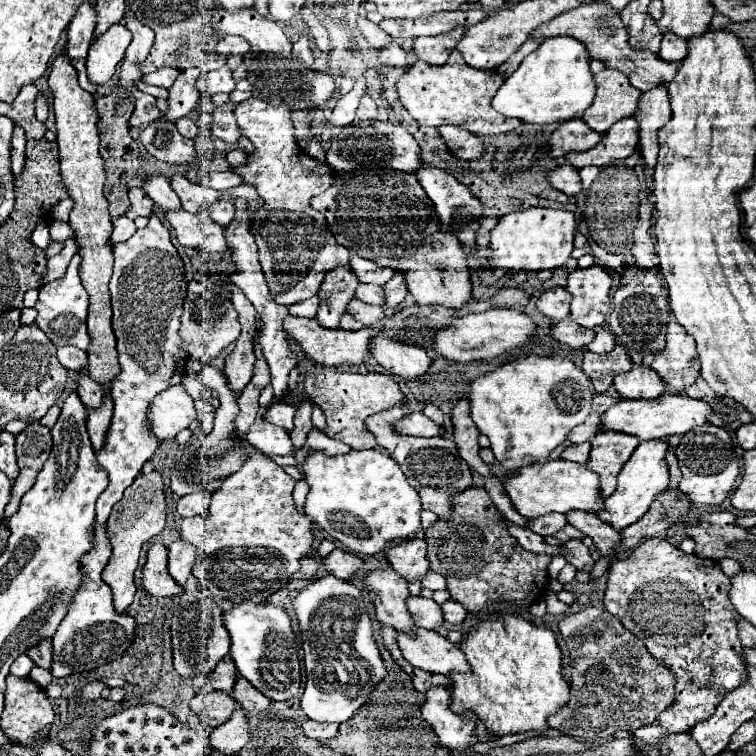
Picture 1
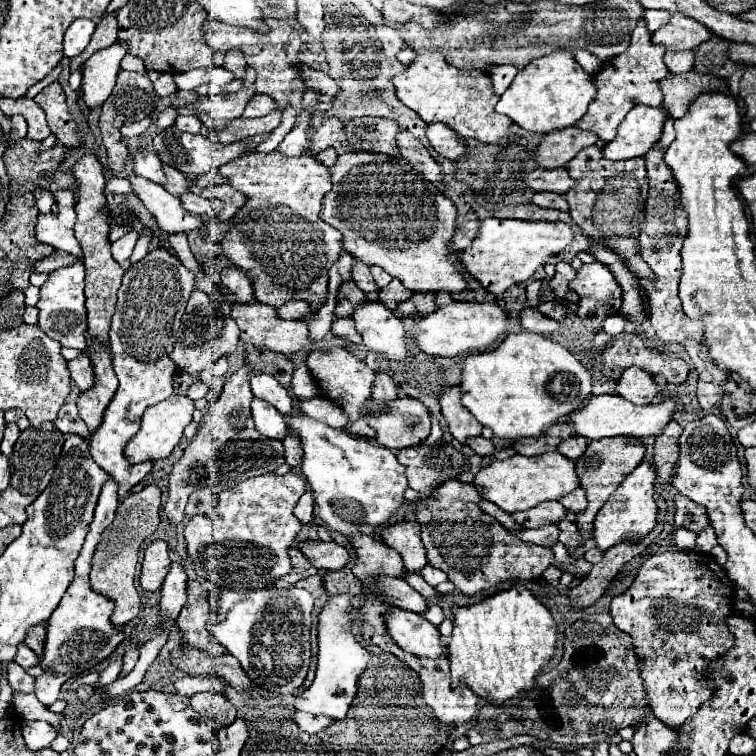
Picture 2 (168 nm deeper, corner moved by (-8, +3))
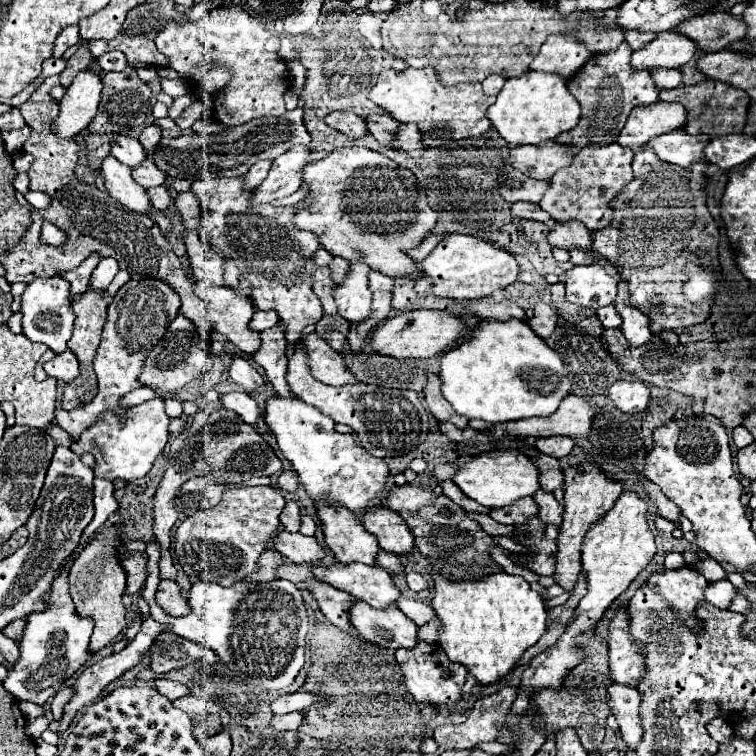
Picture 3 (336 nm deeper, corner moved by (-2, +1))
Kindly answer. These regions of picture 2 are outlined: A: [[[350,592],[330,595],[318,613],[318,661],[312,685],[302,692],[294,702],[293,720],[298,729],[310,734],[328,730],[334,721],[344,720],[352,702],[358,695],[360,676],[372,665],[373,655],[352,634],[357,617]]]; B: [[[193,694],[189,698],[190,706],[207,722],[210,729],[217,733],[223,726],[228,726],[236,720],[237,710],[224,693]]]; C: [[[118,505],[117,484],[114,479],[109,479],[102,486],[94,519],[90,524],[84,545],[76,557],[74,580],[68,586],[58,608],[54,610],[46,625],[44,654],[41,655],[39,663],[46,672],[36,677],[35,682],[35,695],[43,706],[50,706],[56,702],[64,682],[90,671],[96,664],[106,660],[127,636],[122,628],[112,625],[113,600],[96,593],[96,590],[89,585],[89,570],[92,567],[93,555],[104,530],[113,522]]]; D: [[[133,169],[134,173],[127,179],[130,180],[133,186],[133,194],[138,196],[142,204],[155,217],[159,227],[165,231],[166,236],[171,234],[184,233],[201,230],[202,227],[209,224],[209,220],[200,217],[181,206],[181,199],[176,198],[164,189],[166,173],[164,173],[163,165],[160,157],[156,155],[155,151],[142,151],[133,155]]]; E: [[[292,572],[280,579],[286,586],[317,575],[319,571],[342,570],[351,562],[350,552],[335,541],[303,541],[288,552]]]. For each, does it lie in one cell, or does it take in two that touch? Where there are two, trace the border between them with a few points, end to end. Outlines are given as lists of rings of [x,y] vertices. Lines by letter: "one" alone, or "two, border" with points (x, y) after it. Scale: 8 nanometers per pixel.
A: two, border (295, 711), (300, 710), (313, 714), (323, 714), (335, 720)
B: one
C: one
D: two, border (134, 173), (149, 179), (163, 185)
E: two, border (298, 546), (301, 552), (319, 570)

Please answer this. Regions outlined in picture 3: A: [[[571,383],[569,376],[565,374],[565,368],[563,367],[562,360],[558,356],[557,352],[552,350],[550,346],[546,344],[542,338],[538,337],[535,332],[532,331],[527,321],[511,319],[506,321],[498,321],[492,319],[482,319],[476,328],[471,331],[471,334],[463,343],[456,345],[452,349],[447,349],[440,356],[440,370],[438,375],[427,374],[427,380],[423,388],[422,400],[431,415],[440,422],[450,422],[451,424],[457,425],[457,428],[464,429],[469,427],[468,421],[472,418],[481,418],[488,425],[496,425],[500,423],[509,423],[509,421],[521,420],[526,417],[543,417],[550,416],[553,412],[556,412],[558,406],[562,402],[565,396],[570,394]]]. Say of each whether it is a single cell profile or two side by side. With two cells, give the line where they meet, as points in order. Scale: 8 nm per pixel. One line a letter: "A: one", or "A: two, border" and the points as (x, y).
A: two, border (438, 375), (439, 388), (443, 397), (455, 411), (468, 419)

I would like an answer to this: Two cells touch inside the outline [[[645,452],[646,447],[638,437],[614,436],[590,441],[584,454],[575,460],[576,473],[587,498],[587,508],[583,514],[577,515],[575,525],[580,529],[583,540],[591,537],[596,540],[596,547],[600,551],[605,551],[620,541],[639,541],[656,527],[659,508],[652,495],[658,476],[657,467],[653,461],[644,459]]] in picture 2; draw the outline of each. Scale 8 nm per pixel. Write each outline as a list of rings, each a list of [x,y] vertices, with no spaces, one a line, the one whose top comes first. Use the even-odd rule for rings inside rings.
[[[614,436],[590,441],[590,445],[578,460],[575,460],[576,473],[580,477],[582,489],[587,498],[587,508],[583,514],[577,515],[576,524],[580,529],[583,540],[593,537],[593,523],[596,513],[608,501],[608,497],[615,492],[616,488],[622,485],[627,474],[639,466],[644,459],[646,447],[638,437]]]
[[[643,459],[632,473],[627,474],[622,485],[616,488],[611,497],[608,497],[608,501],[596,513],[593,523],[593,538],[600,551],[605,551],[620,541],[639,541],[655,529],[659,508],[652,495],[655,492],[654,483],[657,476],[655,463]]]

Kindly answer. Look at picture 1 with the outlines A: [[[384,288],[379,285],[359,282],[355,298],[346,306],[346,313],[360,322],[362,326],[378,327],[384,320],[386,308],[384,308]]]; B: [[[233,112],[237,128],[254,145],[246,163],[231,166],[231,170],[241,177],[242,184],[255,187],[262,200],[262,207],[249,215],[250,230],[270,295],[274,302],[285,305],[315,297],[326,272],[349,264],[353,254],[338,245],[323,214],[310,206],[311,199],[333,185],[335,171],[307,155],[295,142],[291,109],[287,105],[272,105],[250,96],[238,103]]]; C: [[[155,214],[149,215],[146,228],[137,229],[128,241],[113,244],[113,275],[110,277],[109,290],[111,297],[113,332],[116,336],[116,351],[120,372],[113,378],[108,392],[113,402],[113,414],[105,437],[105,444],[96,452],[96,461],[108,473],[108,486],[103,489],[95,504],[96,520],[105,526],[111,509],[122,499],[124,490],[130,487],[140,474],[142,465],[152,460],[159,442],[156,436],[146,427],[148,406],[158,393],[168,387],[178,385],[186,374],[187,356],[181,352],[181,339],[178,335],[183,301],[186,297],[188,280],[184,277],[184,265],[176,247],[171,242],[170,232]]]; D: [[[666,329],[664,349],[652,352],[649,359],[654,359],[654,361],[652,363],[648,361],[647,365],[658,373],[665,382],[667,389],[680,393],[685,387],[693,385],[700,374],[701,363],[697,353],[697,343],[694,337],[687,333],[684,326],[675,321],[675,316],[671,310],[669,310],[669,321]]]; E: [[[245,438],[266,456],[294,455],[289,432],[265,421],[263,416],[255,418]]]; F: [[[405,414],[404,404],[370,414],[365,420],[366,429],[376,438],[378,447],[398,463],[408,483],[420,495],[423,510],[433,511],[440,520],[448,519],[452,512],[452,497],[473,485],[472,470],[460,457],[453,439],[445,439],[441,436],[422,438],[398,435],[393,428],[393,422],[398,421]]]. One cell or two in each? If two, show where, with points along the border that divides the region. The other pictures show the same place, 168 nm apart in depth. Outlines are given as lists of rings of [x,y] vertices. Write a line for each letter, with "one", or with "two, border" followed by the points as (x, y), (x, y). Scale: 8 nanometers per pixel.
A: two, border (355, 298), (369, 303), (383, 307)
B: one
C: one
D: one
E: one
F: one

